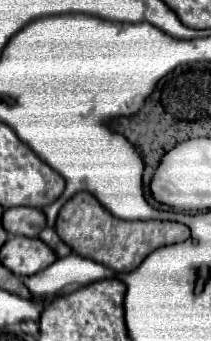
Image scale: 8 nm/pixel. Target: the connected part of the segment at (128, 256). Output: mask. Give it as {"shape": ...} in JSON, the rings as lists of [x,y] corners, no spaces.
{"shape":[[[78,192],[62,206],[58,220],[56,220],[56,232],[68,246],[72,246],[72,250],[76,254],[90,258],[94,262],[100,262],[100,264],[112,268],[114,272],[132,272],[156,248],[184,242],[190,238],[190,228],[180,222],[120,220],[120,218],[112,216],[90,192]]]}

